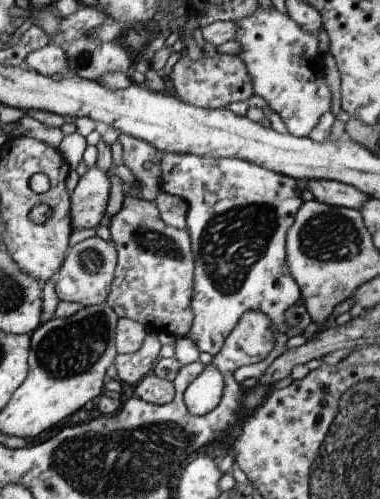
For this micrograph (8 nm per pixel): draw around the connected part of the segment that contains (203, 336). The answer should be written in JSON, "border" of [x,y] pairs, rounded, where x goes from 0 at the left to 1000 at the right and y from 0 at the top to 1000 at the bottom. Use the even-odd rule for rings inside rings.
{"border":[[[429,309],[421,335],[424,383],[468,393],[495,409],[489,425],[489,461],[500,469],[505,511],[511,513],[511,585],[505,585],[505,629],[511,645],[495,661],[495,677],[521,693],[539,719],[561,717],[582,705],[595,677],[626,653],[637,629],[653,621],[684,621],[721,649],[721,697],[695,721],[668,737],[634,739],[618,745],[618,762],[632,774],[655,758],[684,758],[711,735],[711,729],[755,705],[761,681],[753,665],[761,653],[747,641],[747,625],[779,611],[795,595],[779,561],[763,549],[753,507],[753,473],[763,453],[779,441],[779,425],[803,405],[795,401],[795,381],[774,357],[705,341],[695,333],[663,329],[632,317],[550,317],[508,313],[505,309]]]}

